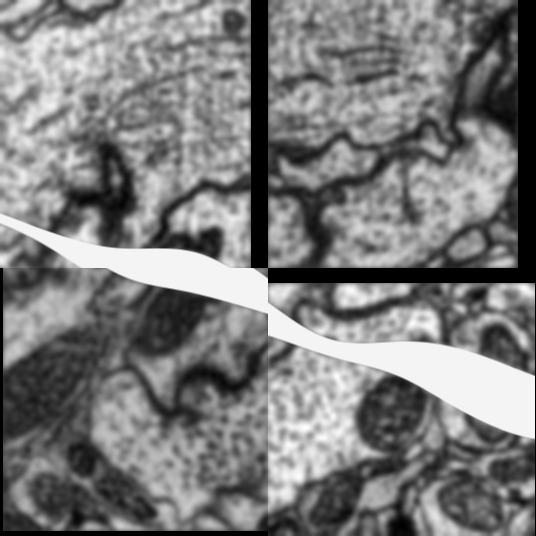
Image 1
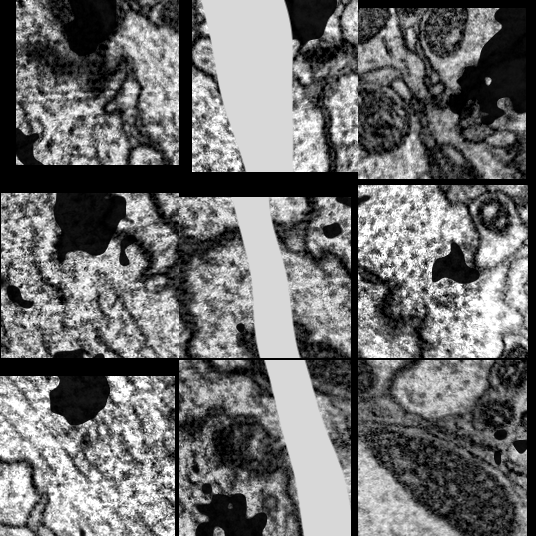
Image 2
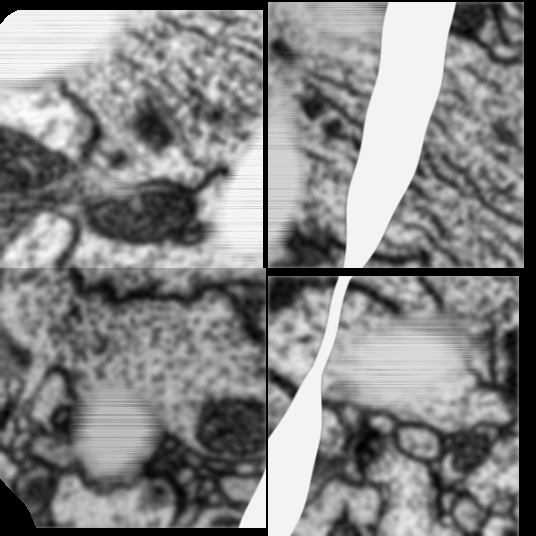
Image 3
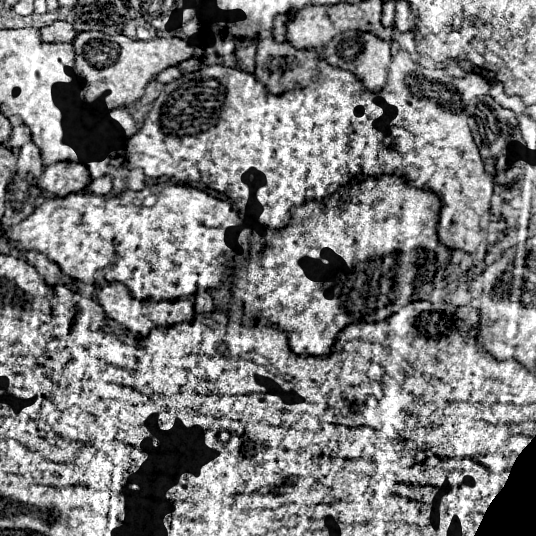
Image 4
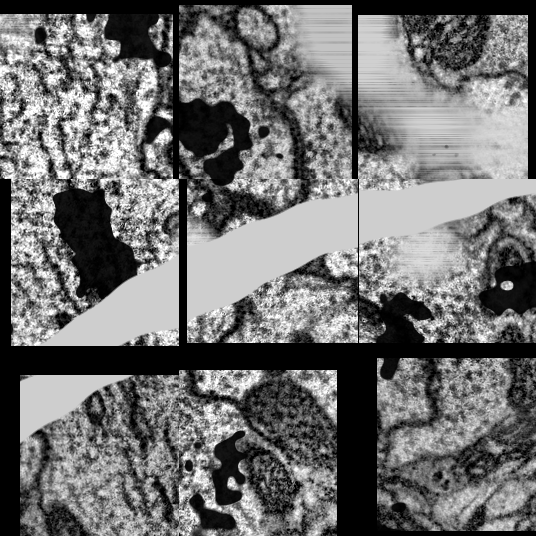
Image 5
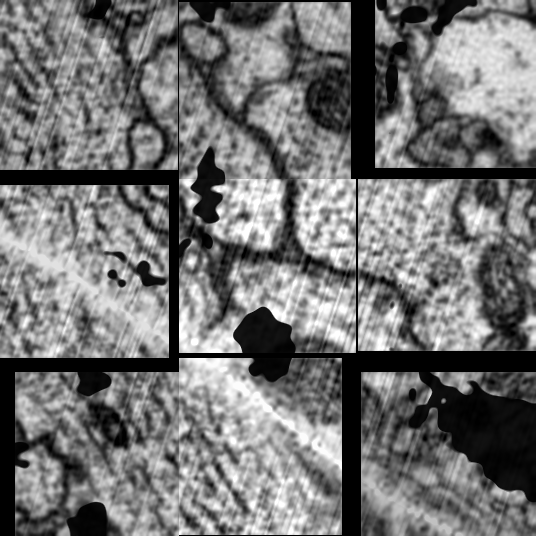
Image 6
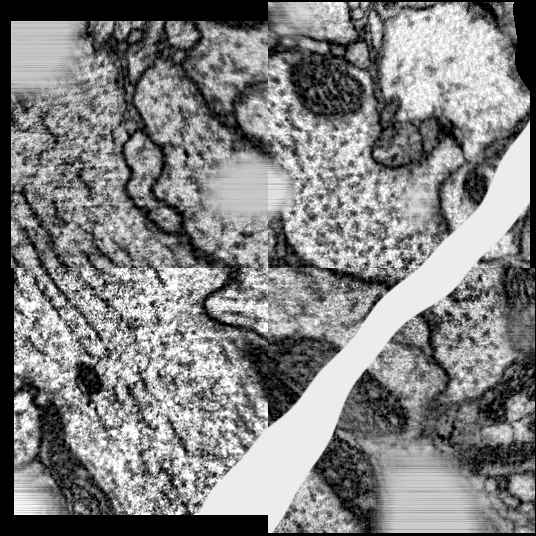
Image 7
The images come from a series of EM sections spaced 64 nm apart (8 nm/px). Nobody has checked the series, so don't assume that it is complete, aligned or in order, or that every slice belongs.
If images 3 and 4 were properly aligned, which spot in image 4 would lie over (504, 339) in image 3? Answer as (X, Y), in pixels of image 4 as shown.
(41, 305)

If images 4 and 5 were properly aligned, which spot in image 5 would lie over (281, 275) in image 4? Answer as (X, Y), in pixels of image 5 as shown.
(284, 291)

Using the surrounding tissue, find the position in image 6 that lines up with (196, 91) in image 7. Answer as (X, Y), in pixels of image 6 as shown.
(209, 99)

